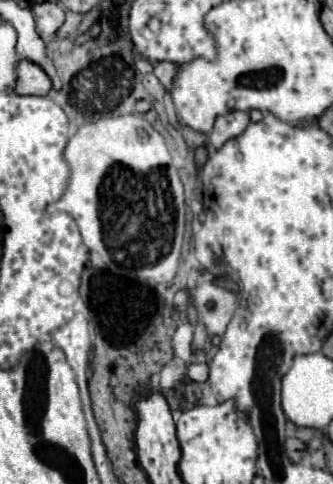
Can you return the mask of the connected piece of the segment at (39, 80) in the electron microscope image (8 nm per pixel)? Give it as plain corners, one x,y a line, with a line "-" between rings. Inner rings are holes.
22,59
16,67
16,93
18,95
48,95
48,91
52,89
52,83
50,83
50,77
38,67
38,65
32,65
30,61

